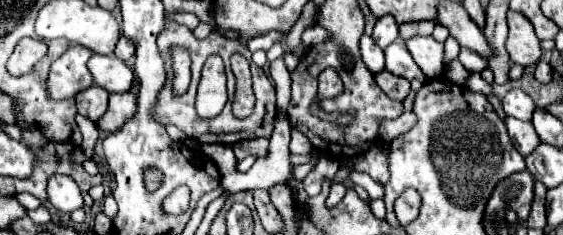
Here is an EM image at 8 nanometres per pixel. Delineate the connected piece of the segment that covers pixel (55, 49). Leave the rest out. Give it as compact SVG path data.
M49 40L47 42L49 44L49 54L51 54L51 62L53 60L57 60L67 48L69 48L69 44L65 42L65 40Z

